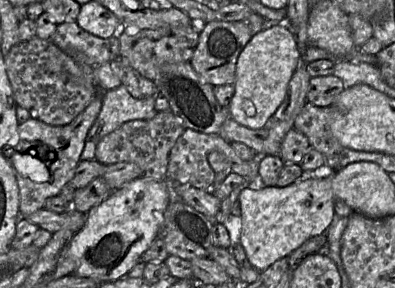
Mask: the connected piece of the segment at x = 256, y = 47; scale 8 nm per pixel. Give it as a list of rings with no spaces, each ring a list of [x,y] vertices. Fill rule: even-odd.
[[[279,22],[255,34],[241,51],[236,63],[235,92],[228,105],[229,117],[240,125],[266,128],[266,124],[283,102],[301,51],[288,23]]]

